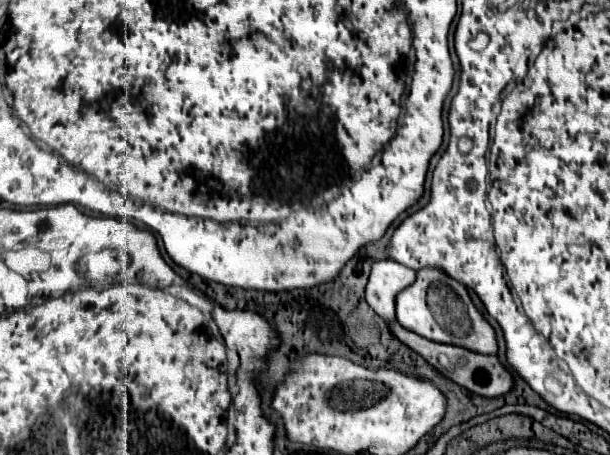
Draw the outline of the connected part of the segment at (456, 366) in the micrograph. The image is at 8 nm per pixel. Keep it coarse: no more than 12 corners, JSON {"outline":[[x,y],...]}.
{"outline":[[397,320],[391,334],[463,388],[495,398],[513,378],[495,356],[431,342]]}

